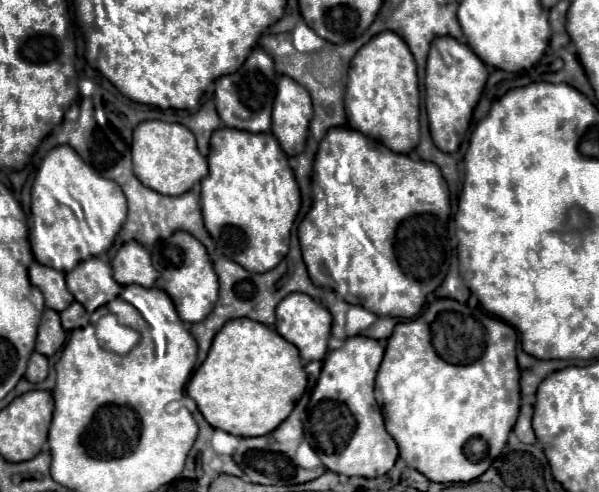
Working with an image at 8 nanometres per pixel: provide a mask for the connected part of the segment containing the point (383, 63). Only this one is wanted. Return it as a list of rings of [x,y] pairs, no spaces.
[[[392,32],[376,34],[368,44],[364,44],[350,62],[348,70],[348,84],[346,84],[346,118],[350,128],[362,132],[364,136],[382,142],[392,152],[410,154],[420,138],[420,124],[418,124],[418,110],[420,110],[420,92],[418,92],[418,76],[412,52],[404,46],[404,40]]]

